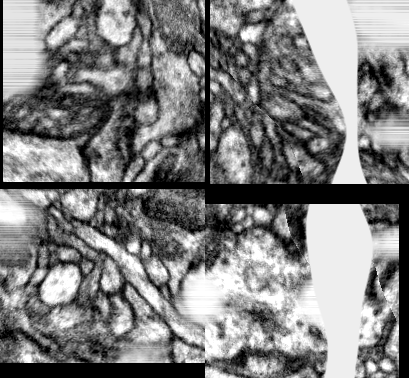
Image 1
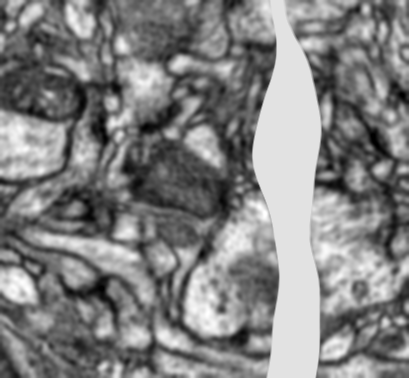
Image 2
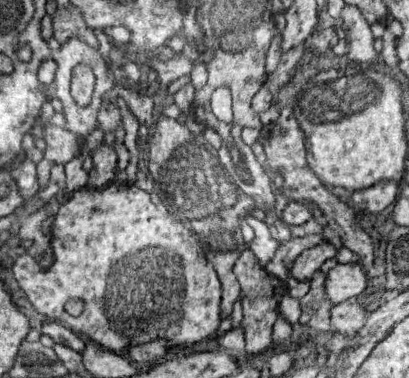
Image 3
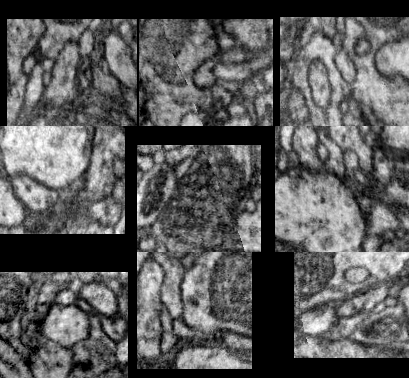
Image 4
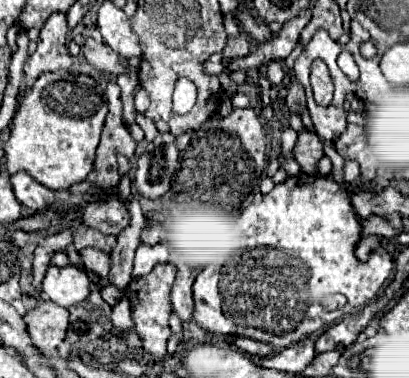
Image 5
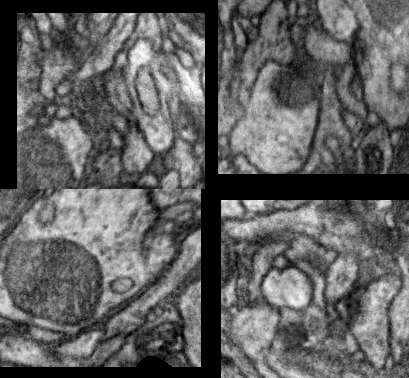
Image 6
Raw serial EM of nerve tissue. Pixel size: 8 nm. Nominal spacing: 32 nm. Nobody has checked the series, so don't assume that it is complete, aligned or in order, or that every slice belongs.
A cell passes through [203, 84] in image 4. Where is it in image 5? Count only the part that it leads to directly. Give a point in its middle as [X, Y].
[214, 67]

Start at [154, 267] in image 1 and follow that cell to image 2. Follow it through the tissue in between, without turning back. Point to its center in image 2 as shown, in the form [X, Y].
[164, 262]

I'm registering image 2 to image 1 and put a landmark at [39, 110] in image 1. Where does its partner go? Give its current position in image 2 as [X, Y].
[33, 89]

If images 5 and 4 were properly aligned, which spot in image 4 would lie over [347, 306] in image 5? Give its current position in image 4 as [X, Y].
[369, 279]

